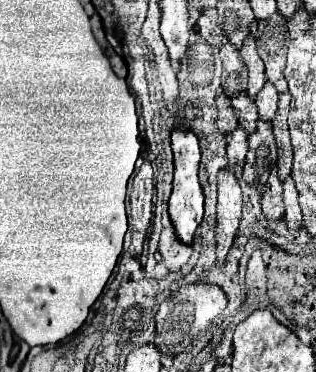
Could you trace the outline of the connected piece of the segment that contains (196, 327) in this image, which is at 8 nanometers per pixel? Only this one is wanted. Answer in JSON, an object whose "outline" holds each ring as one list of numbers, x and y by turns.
{"outline":[[184,285,168,299,162,301,156,313,156,349,162,355,180,355,184,353,194,339,198,339,208,325,226,309,228,299,224,291,216,285]]}

